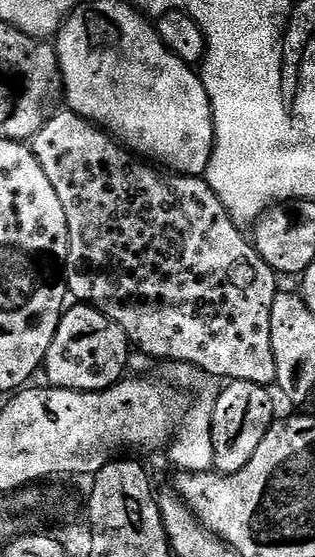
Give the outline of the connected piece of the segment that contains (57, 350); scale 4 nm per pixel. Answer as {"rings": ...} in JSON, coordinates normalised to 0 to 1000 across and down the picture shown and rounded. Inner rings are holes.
{"rings":[[[235,544],[200,560],[190,580],[178,587],[178,601],[165,601],[165,623],[152,623],[152,637],[140,650],[143,689],[175,698],[225,698],[229,702],[330,702],[352,698],[371,684],[403,675],[400,655],[419,648],[413,607],[356,573],[343,573],[289,548]]]}

